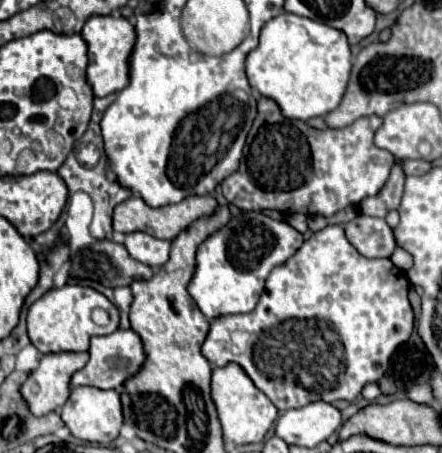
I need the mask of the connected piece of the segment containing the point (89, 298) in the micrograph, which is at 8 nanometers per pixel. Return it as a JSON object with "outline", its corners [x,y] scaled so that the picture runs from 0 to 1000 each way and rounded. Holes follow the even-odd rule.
{"outline":[[[147,627],[143,636],[111,640],[97,649],[61,693],[61,742],[70,759],[93,777],[93,781],[115,781],[115,777],[197,777],[201,773],[201,751],[206,742],[219,737],[247,737],[256,733],[251,720],[269,715],[269,689],[265,680],[219,640],[192,636],[192,631],[161,631]],[[215,680],[233,680],[251,698],[247,720],[219,720],[206,706],[206,689]]]}

